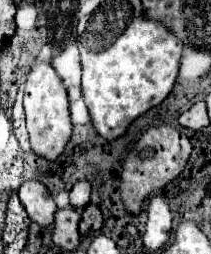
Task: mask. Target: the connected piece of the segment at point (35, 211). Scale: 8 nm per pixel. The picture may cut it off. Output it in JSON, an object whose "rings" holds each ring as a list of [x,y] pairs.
{"rings":[[[27,179],[21,183],[17,193],[19,193],[19,199],[21,199],[31,221],[35,221],[43,227],[53,223],[53,215],[57,211],[57,205],[43,183],[39,183],[35,179]]]}

